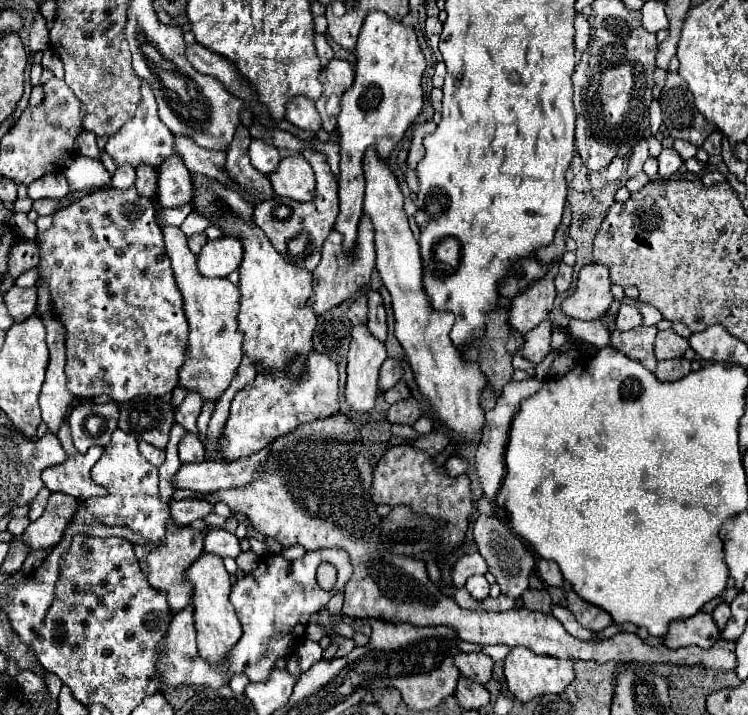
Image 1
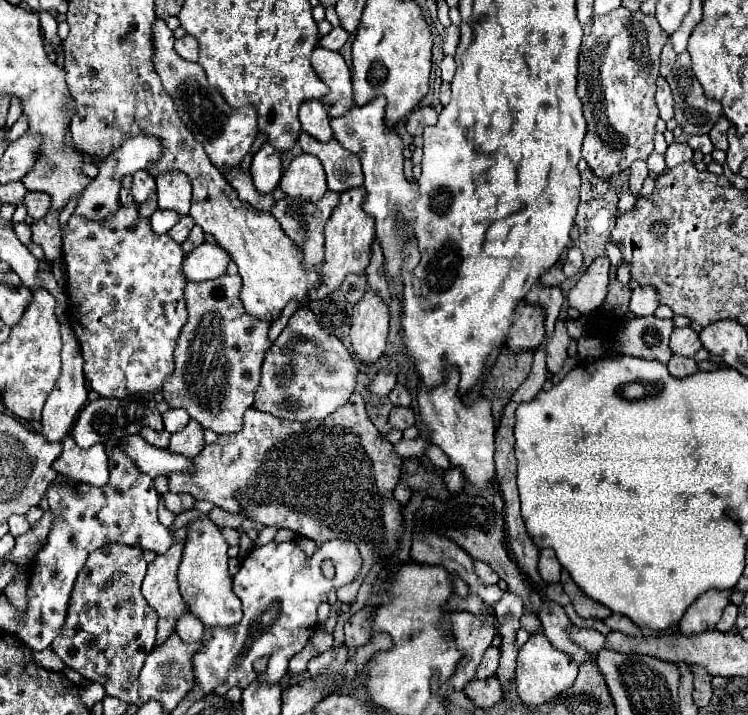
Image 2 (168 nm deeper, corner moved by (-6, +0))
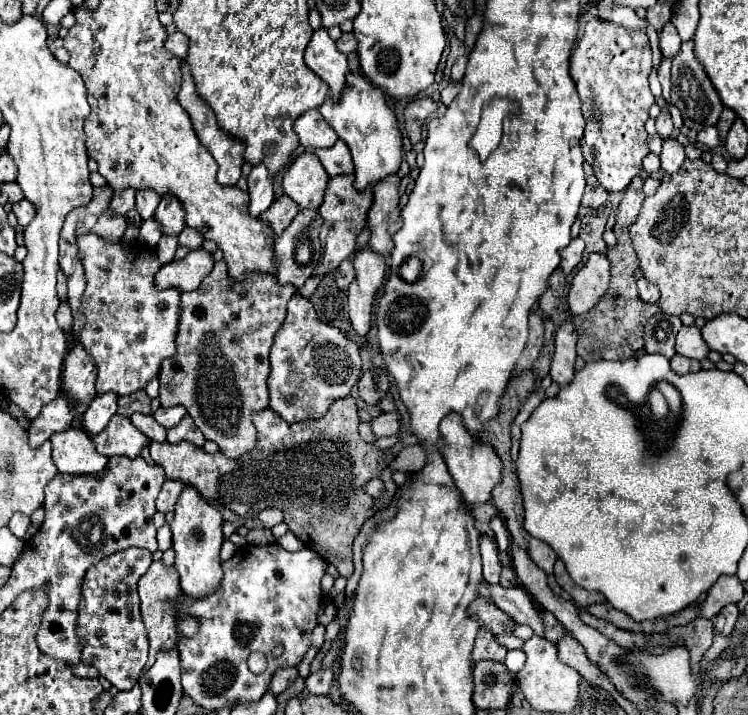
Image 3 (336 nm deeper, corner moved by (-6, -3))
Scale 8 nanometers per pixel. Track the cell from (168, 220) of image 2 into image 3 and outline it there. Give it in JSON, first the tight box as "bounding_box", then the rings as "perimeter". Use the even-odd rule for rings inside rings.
{"bounding_box":[140,219,162,247],"perimeter":[[[146,219],[140,227],[140,241],[154,247],[158,243],[158,239],[162,237],[162,229],[160,229],[160,223],[156,219]]]}

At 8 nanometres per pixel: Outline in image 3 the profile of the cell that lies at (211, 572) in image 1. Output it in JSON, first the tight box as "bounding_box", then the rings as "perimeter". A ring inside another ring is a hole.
{"bounding_box":[170,487,224,599],"perimeter":[[[192,487],[184,489],[184,493],[176,503],[174,521],[170,523],[170,527],[174,535],[174,547],[172,547],[176,551],[174,567],[178,569],[180,575],[180,587],[184,595],[192,599],[204,599],[212,595],[222,583],[224,577],[220,561],[220,547],[224,543],[222,523],[224,523],[222,515],[208,501],[204,501],[196,489]]]}

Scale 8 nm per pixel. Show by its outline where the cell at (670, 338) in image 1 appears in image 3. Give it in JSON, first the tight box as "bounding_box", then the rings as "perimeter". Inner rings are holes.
{"bounding_box":[676,327,708,361],"perimeter":[[[682,327],[678,337],[676,337],[676,353],[684,355],[688,359],[698,359],[702,361],[708,355],[708,345],[704,343],[700,329],[698,327]]]}

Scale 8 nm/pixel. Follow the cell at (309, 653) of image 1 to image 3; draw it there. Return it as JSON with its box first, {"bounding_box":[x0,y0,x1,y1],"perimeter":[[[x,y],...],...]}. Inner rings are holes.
{"bounding_box":[270,667,298,693],"perimeter":[[[286,667],[286,669],[280,669],[276,673],[276,677],[272,677],[272,685],[270,685],[270,691],[272,693],[282,693],[288,685],[294,683],[294,679],[298,677],[298,667]]]}

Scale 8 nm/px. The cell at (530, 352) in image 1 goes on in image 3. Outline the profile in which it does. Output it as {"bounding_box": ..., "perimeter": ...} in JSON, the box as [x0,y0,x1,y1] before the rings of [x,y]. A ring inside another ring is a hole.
{"bounding_box":[550,323,576,385],"perimeter":[[[562,323],[554,337],[554,355],[550,375],[558,385],[566,385],[574,377],[574,359],[576,359],[576,331],[572,323]]]}

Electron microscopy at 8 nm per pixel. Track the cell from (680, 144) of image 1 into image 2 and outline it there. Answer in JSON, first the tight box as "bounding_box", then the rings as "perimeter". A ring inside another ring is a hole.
{"bounding_box":[688,134,714,154],"perimeter":[[[702,134],[702,136],[690,136],[688,144],[692,146],[692,150],[700,150],[702,154],[710,154],[714,150],[708,134]]]}

